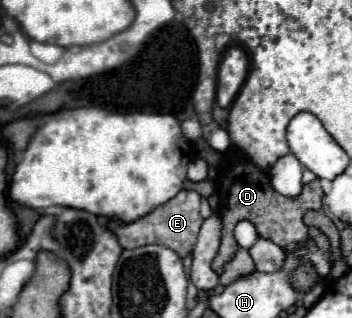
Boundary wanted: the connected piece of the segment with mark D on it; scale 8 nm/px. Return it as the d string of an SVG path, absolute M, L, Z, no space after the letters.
M238 156L234 160L230 172L226 172L226 176L222 180L222 198L224 198L222 222L224 222L224 228L222 228L222 244L220 244L218 256L214 258L214 264L212 264L214 272L220 274L224 264L234 256L236 240L234 240L232 232L240 220L250 220L258 228L258 234L262 238L276 242L286 252L294 250L302 240L308 238L308 228L302 220L304 212L306 210L320 210L322 208L322 196L324 194L322 194L320 184L312 182L312 184L304 186L304 194L300 194L296 198L286 198L286 196L274 192L274 188L270 188L270 180L268 180L266 172L258 170L250 160Z

